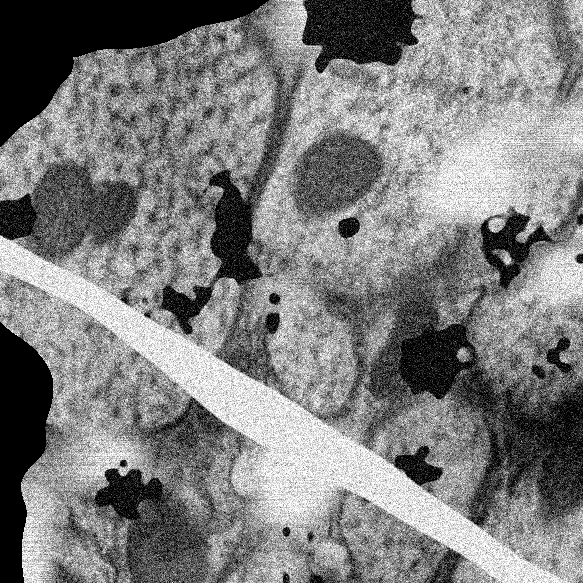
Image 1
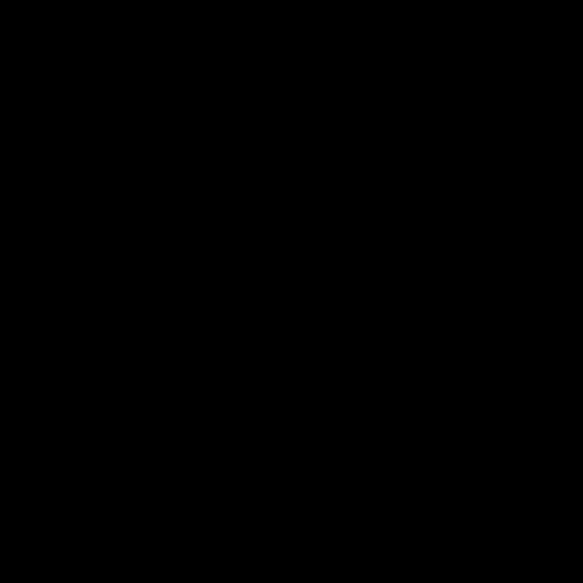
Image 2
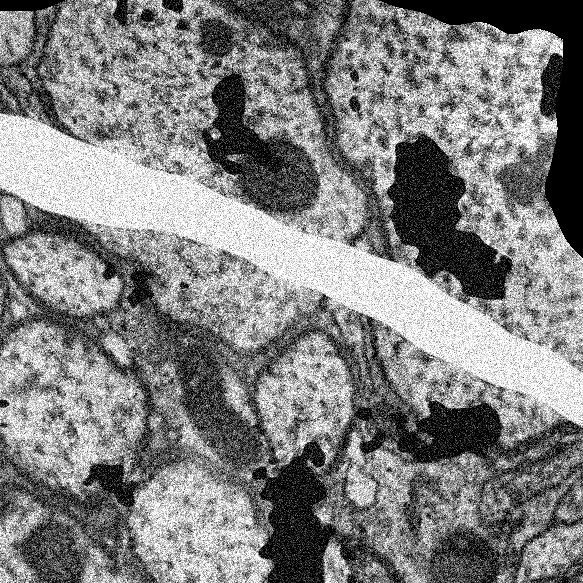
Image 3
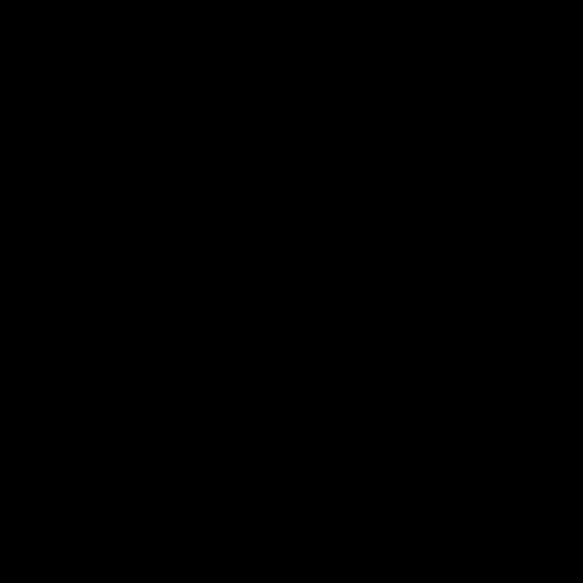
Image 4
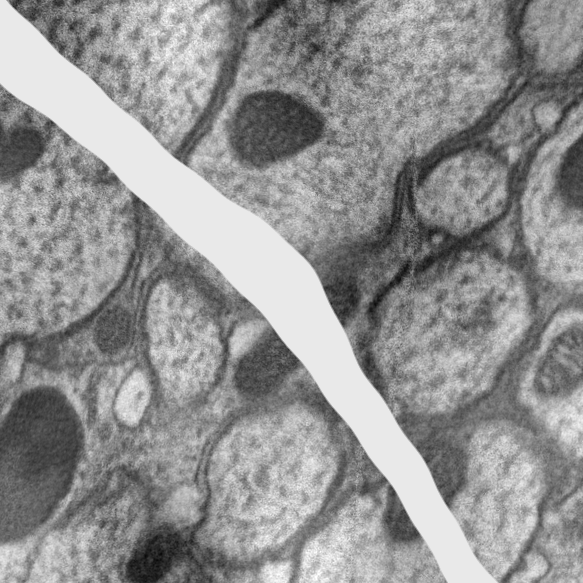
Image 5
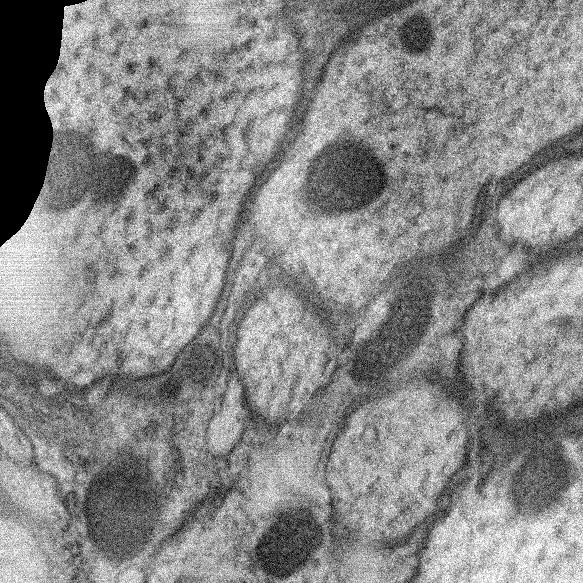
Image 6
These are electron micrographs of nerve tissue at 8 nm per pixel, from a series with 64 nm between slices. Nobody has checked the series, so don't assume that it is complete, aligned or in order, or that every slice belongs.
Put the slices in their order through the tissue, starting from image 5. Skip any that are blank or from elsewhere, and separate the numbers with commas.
5, 1, 6, 3

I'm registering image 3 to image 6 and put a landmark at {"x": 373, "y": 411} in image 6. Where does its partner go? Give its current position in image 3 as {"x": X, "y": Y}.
{"x": 230, "y": 501}

